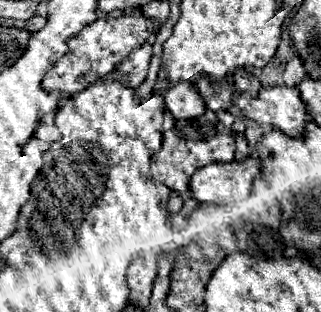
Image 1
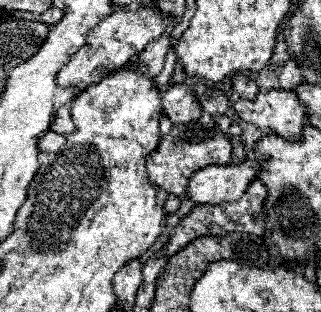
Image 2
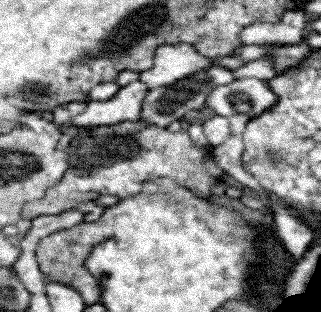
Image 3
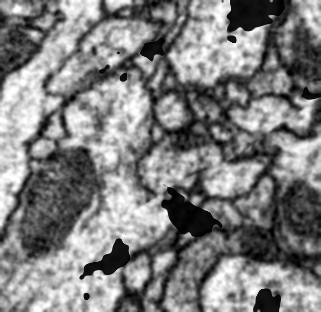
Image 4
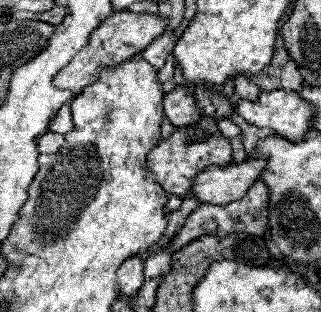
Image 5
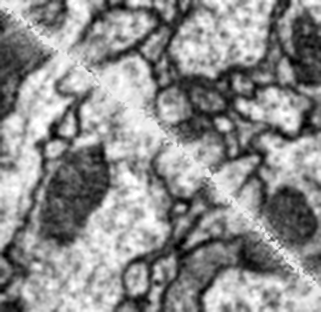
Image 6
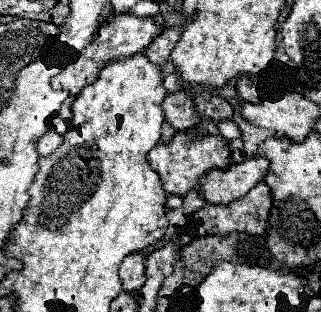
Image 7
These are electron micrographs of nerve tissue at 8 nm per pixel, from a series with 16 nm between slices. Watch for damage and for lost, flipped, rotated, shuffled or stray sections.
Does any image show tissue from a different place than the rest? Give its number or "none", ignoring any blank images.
3

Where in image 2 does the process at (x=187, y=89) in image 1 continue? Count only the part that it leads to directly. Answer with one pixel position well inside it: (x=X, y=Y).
(x=180, y=103)

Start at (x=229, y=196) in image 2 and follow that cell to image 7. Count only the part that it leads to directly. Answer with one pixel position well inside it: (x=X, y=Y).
(x=220, y=187)

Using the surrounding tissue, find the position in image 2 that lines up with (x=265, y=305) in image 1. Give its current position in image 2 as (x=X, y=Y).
(x=249, y=311)

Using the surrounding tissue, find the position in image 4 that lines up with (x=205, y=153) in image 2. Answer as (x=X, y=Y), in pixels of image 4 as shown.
(x=197, y=159)

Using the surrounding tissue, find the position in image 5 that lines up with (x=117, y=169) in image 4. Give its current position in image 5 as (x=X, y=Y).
(x=125, y=163)

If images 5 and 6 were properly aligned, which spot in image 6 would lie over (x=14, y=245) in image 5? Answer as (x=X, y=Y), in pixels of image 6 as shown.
(x=20, y=250)

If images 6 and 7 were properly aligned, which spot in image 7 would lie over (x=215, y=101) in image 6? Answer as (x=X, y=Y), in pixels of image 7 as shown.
(x=221, y=106)

